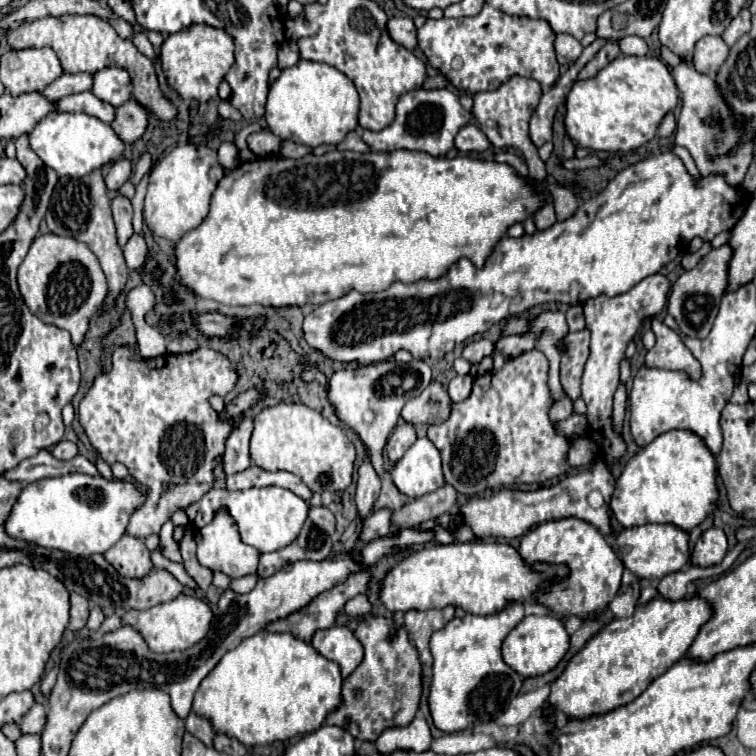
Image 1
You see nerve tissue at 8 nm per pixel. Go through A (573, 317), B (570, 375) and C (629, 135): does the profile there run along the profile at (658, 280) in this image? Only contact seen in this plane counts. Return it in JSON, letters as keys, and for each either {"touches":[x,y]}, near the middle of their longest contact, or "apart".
{"A":{"touches":[584,315]},"B":{"touches":[587,359]},"C":"apart"}

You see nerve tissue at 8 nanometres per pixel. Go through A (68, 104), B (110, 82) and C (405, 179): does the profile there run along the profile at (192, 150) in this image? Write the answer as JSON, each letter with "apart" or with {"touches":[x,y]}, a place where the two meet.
{"A":"apart","B":"apart","C":{"touches":[208,210]}}

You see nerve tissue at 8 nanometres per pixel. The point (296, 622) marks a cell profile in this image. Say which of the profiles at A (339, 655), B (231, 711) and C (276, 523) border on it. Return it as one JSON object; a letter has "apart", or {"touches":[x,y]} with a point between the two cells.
{"A":{"touches":[321,629]},"B":{"touches":[288,633]},"C":"apart"}

